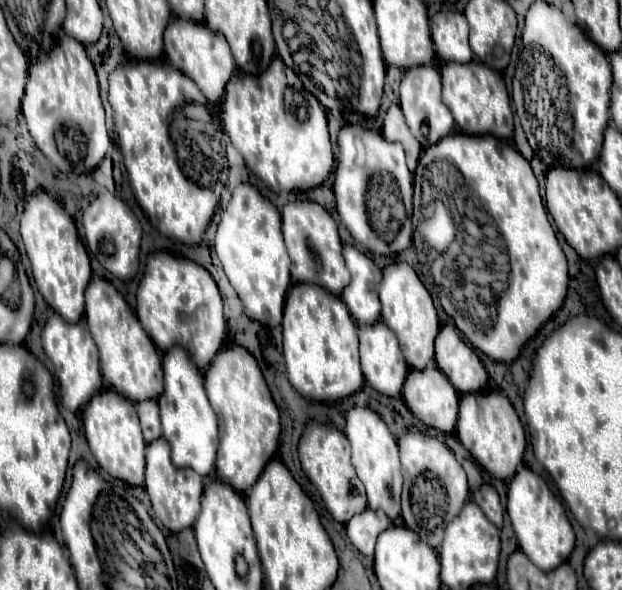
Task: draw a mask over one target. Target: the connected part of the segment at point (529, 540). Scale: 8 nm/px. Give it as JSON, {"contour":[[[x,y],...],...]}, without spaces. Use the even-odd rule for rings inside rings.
{"contour":[[[521,466],[517,476],[509,482],[509,500],[507,500],[507,514],[511,518],[513,530],[519,540],[519,548],[537,564],[541,570],[549,572],[563,564],[573,546],[575,546],[575,532],[571,522],[565,514],[561,500],[553,494],[547,480],[533,472],[529,466]]]}

